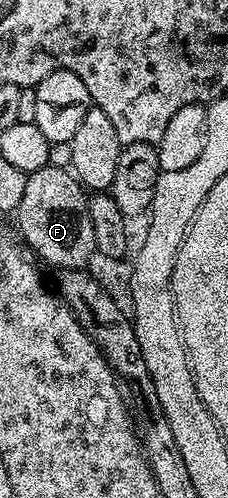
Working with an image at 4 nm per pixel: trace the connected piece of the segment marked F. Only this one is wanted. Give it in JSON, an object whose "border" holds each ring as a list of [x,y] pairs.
{"border":[[[47,166],[27,175],[26,185],[24,186],[24,198],[20,198],[20,206],[16,213],[19,228],[17,228],[17,231],[20,233],[20,236],[20,231],[22,231],[23,237],[21,236],[21,239],[24,241],[25,247],[43,265],[45,265],[44,263],[51,264],[54,270],[86,268],[89,265],[89,260],[95,259],[96,256],[88,192],[87,189],[78,183],[78,178],[73,171],[67,170],[65,167],[63,167],[64,169],[54,167]]]}

